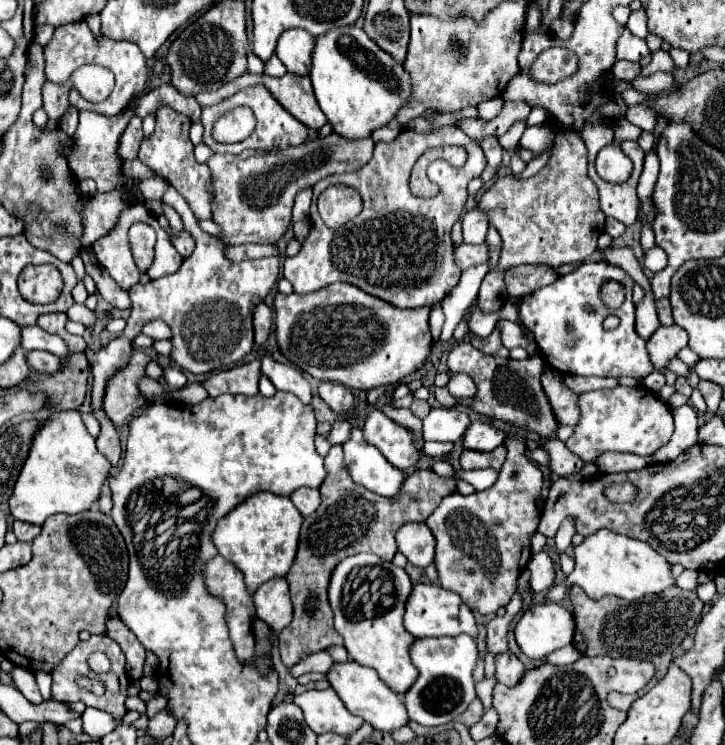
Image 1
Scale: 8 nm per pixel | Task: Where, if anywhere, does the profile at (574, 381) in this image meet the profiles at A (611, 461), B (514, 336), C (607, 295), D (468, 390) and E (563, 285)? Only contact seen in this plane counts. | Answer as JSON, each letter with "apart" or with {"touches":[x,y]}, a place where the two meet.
{"A":"apart","B":"apart","C":"apart","D":"apart","E":{"touches":[590,375]}}

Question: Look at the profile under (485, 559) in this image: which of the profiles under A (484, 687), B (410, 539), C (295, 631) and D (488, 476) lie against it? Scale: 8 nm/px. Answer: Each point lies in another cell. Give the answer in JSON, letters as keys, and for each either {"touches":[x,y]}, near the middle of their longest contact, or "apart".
{"A":"apart","B":{"touches":[434,538]},"C":{"touches":[439,504]},"D":{"touches":[487,488]}}

